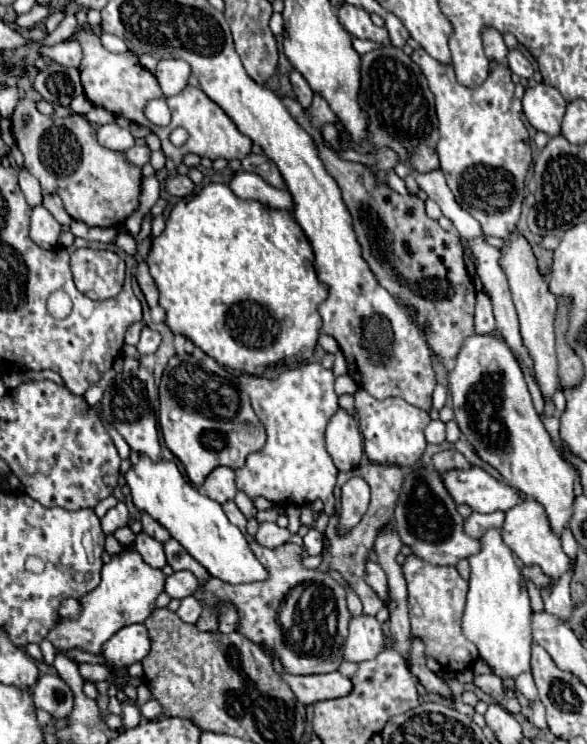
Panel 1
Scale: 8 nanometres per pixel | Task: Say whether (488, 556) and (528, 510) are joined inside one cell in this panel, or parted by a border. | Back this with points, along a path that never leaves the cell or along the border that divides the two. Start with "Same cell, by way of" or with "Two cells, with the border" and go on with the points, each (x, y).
Two cells, with the border (501, 529), (502, 540), (508, 545), (508, 548), (512, 550), (513, 555), (515, 555), (516, 560), (518, 560), (518, 562)

